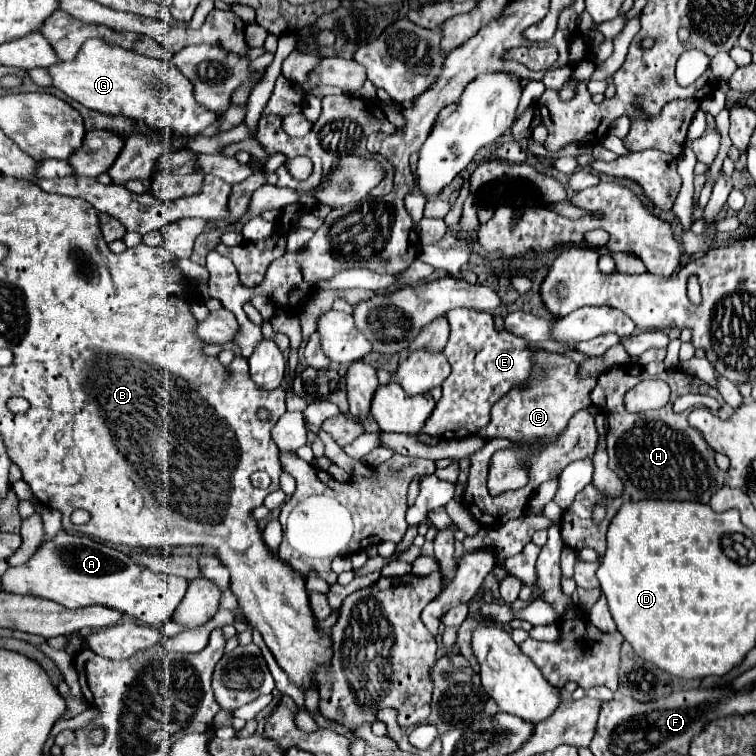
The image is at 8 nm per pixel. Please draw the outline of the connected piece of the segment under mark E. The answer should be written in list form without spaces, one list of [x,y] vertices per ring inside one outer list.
[[[454,309],[446,317],[450,321],[450,337],[444,347],[444,355],[452,373],[442,383],[442,397],[422,433],[438,435],[442,439],[462,439],[476,435],[490,423],[492,405],[510,389],[516,385],[528,385],[532,379],[536,349],[530,349],[530,341],[524,337],[516,337],[506,329],[498,331],[494,327],[494,317],[486,311]]]

